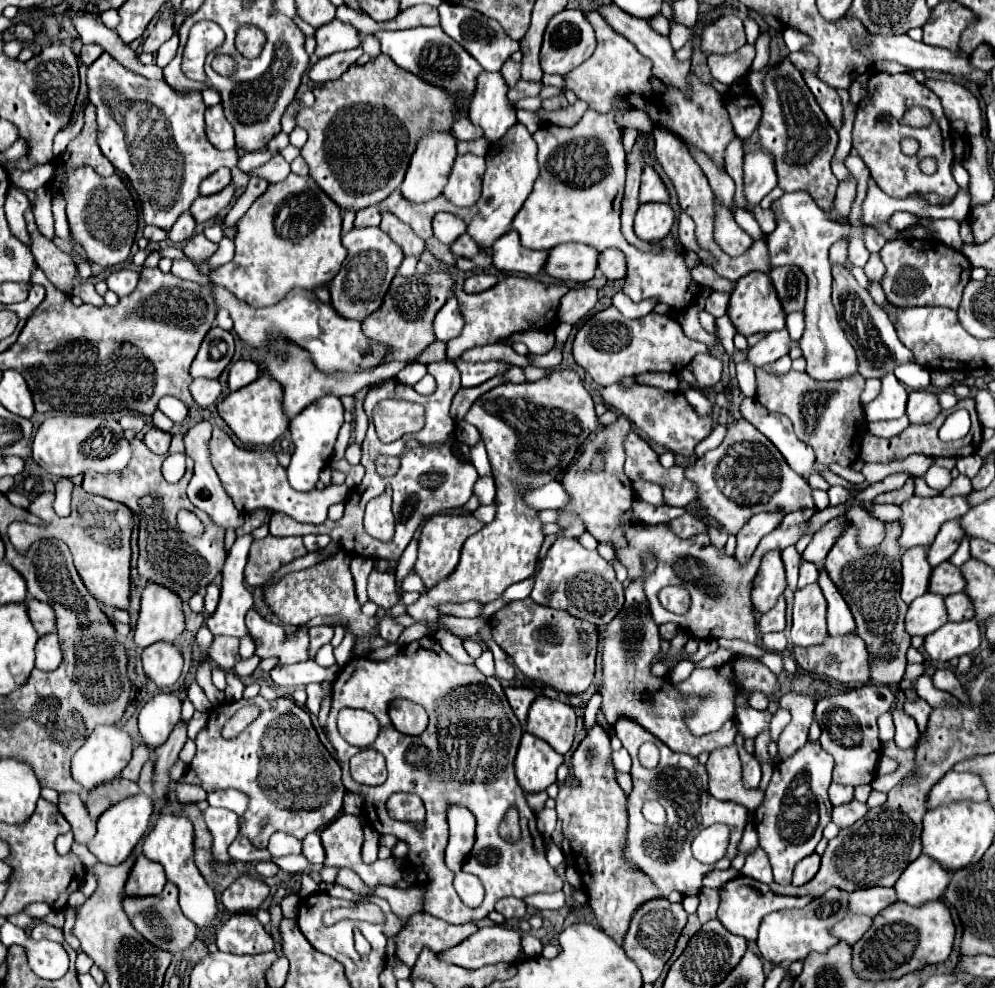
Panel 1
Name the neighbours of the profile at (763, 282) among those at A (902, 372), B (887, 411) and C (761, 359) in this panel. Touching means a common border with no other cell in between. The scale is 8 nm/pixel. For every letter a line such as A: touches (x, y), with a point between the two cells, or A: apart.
A: apart
B: apart
C: touches (775, 330)

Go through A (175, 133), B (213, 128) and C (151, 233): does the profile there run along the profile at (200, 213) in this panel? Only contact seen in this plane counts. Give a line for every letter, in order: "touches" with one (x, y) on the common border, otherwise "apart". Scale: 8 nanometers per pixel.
A: touches (193, 202)
B: apart
C: apart

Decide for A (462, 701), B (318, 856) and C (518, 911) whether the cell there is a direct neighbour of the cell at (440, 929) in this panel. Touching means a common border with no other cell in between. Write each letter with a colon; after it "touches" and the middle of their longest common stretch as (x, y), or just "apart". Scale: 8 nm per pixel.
A: touches (453, 923)
B: apart
C: apart

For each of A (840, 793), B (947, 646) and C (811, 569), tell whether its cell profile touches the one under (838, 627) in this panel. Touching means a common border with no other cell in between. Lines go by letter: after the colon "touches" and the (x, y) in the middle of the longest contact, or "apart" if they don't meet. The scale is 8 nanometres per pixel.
A: apart
B: apart
C: touches (818, 573)

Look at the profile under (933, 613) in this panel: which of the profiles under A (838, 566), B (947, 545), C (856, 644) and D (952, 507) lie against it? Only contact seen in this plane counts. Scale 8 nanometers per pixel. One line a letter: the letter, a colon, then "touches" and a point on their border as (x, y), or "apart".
A: touches (904, 622)
B: apart
C: apart
D: apart

